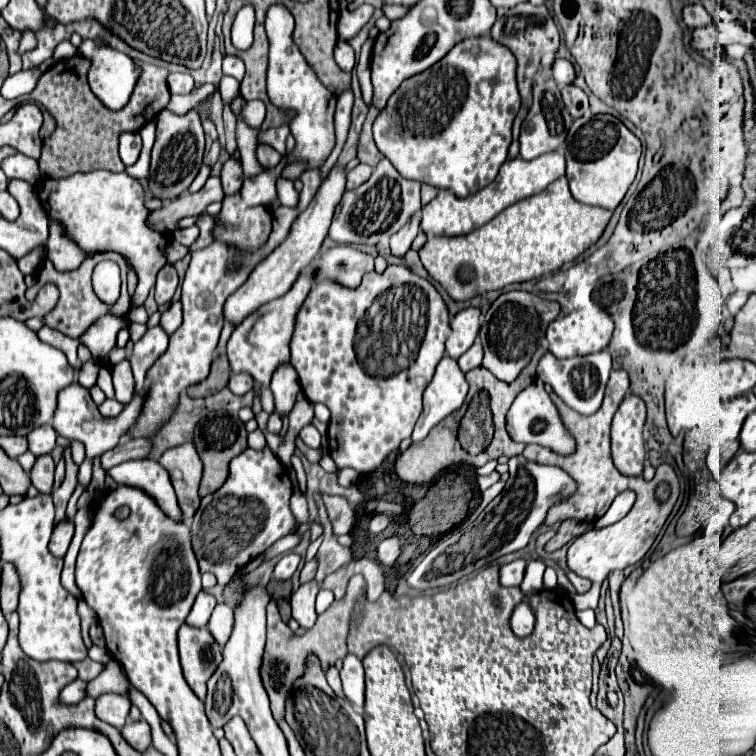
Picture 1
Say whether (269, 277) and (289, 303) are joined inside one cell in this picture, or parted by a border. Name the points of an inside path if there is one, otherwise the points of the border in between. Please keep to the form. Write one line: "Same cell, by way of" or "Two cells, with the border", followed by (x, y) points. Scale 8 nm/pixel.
Two cells, with the border (258, 308), (261, 308), (261, 305), (267, 304), (269, 301), (277, 300), (284, 296), (284, 294), (287, 294), (301, 273)

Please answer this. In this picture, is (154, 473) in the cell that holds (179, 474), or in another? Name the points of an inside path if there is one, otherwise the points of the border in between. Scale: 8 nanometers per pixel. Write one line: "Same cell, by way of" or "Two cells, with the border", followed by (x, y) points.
Two cells, with the border (159, 461), (169, 472), (170, 480), (172, 481), (172, 486), (183, 514), (183, 521)

